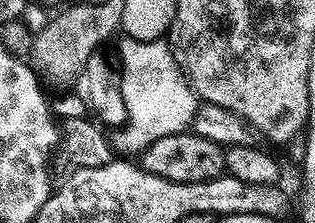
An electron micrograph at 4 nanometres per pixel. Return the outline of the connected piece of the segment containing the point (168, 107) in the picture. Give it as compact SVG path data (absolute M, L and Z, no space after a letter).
M126 37L122 41L126 61L120 69L121 93L128 110L128 122L122 131L124 135L114 139L114 143L117 148L139 153L158 141L158 137L173 135L191 124L194 96L165 40L140 42Z

